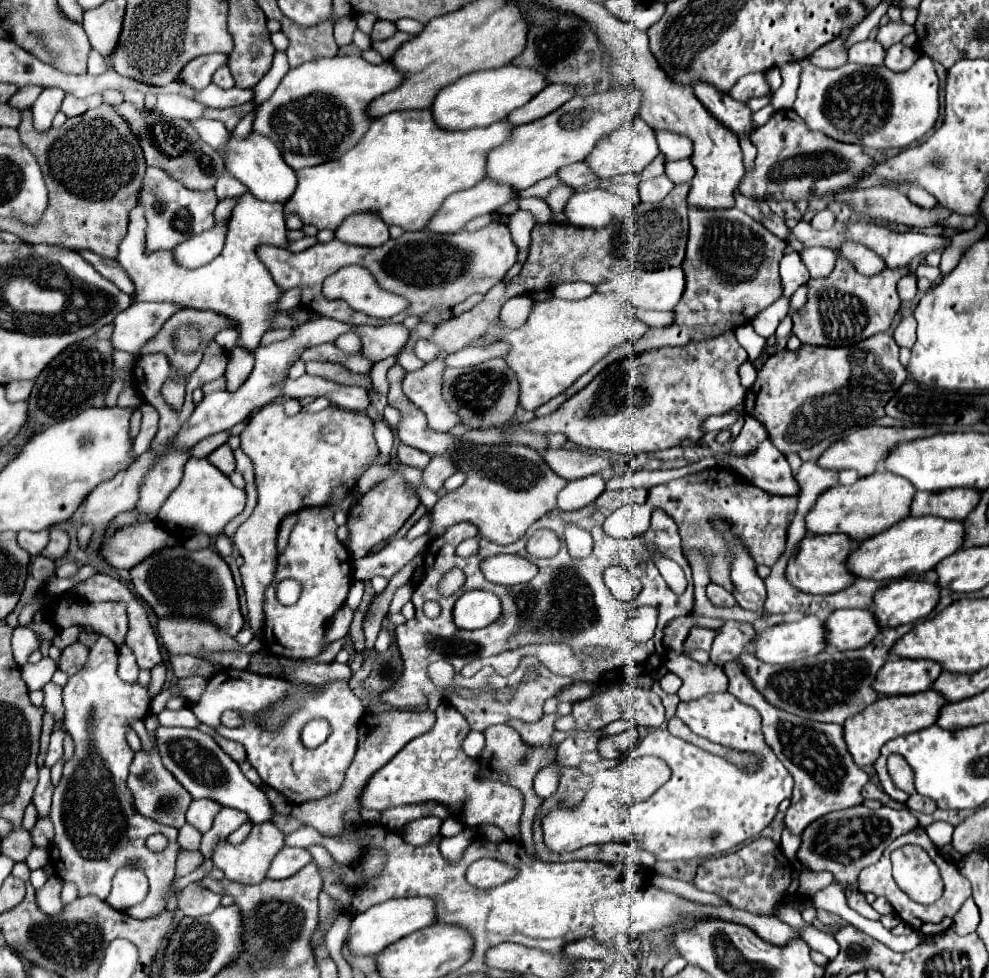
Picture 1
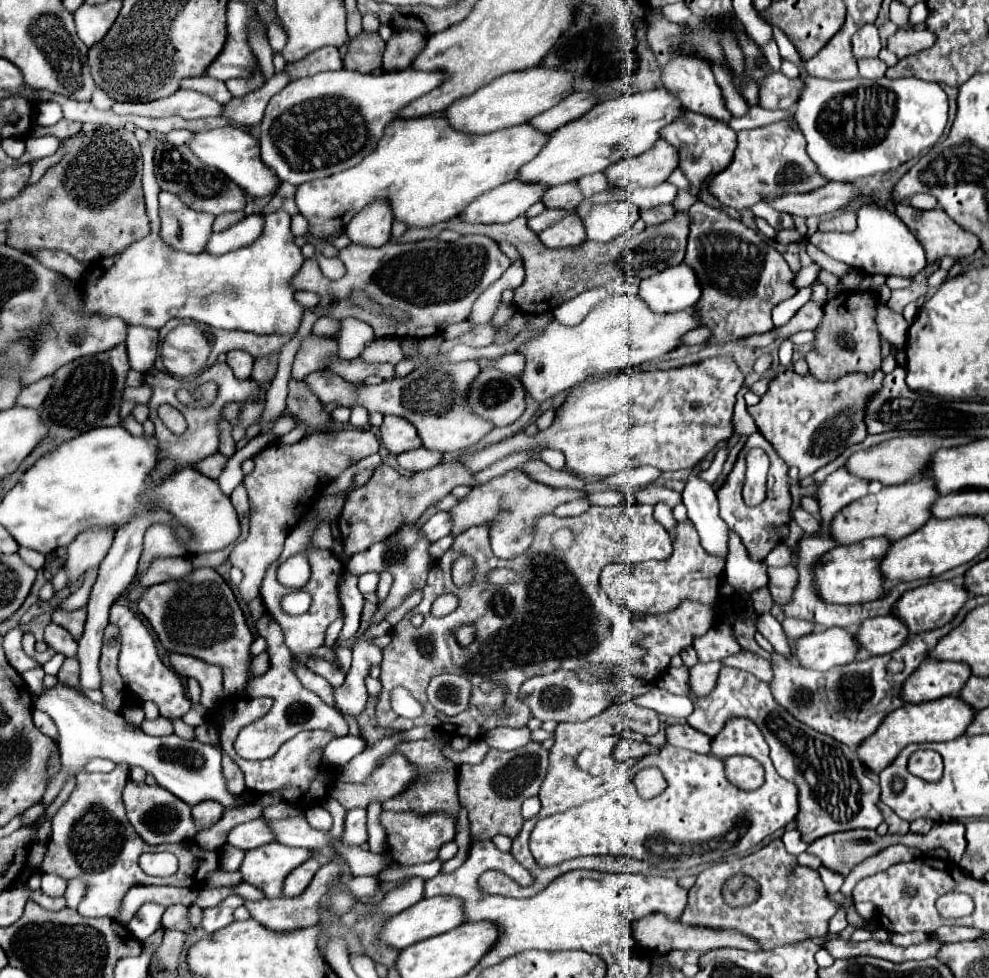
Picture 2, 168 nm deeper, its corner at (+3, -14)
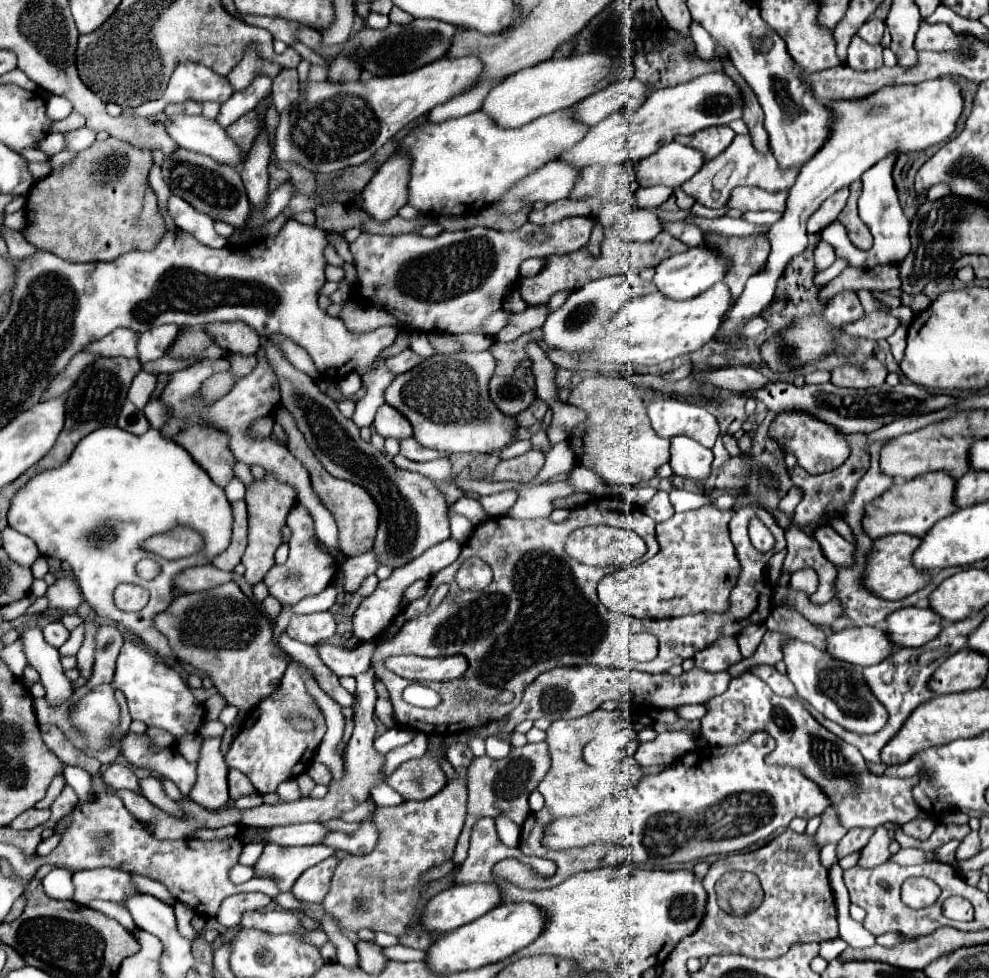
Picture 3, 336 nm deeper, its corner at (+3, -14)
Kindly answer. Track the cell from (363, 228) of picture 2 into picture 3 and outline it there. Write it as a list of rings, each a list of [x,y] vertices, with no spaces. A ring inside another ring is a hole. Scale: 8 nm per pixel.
[[[402,156],[386,160],[370,186],[362,192],[362,210],[376,220],[386,222],[398,214],[408,200],[408,162]]]

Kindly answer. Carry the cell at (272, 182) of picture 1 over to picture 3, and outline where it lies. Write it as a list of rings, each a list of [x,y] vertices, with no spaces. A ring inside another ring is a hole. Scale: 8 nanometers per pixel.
[[[178,114],[168,118],[166,132],[180,148],[210,156],[220,164],[242,164],[240,146],[226,134],[226,130],[216,120],[204,116]]]

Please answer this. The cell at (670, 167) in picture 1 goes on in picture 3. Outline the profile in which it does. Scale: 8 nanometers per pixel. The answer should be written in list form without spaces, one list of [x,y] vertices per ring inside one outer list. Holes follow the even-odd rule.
[[[650,186],[636,190],[636,206],[638,208],[658,208],[670,198],[672,190],[668,186]]]

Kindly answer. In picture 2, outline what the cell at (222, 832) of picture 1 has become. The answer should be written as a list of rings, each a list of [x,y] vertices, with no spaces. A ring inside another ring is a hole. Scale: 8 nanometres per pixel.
[[[262,818],[238,824],[228,834],[228,844],[236,846],[240,850],[252,850],[252,848],[264,846],[264,844],[270,844],[274,840],[276,840],[276,836],[274,836],[272,828]]]

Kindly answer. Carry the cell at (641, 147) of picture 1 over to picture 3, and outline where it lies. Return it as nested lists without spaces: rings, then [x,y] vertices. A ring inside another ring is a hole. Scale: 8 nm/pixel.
[[[670,142],[654,152],[650,158],[642,162],[634,162],[634,174],[640,186],[670,186],[678,188],[682,182],[690,180],[704,164],[704,154],[682,146],[678,142]]]

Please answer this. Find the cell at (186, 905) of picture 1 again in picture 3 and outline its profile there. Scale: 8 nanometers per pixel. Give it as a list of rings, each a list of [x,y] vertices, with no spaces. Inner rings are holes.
[[[254,892],[254,894],[234,894],[234,896],[226,898],[220,904],[216,920],[224,928],[236,928],[236,926],[240,926],[240,918],[242,918],[242,914],[246,910],[262,910],[270,902],[272,902],[272,898],[266,896],[266,894],[260,894],[260,892]]]

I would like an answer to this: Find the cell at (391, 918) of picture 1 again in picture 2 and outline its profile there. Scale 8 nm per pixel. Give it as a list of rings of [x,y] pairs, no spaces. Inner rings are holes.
[[[434,896],[434,898],[424,898],[420,900],[418,904],[410,906],[408,910],[396,914],[382,930],[380,934],[380,940],[382,944],[386,946],[392,946],[392,948],[398,948],[398,950],[404,950],[420,940],[426,940],[426,938],[432,938],[432,936],[438,936],[438,934],[444,934],[460,924],[464,924],[466,918],[464,918],[464,902],[456,896]]]

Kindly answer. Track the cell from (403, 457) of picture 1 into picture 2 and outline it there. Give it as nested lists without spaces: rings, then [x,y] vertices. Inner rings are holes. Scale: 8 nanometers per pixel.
[[[424,446],[398,454],[398,464],[406,470],[412,470],[412,472],[428,470],[428,468],[440,464],[440,462],[442,462],[442,454],[434,452],[434,450],[428,450]]]

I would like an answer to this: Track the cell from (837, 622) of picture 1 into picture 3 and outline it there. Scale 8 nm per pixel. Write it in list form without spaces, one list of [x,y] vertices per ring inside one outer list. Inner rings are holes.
[[[902,608],[886,618],[886,636],[898,648],[918,648],[940,632],[940,618],[928,608]]]

